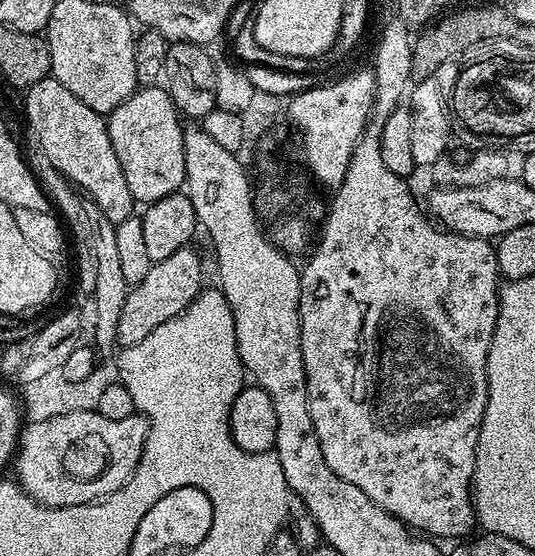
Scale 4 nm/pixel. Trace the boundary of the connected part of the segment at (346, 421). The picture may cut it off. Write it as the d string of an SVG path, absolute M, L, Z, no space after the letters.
M400 20L387 23L381 30L381 39L377 42L377 55L371 63L373 79L377 85L373 97L373 111L369 113L369 122L366 123L365 130L355 144L351 162L347 164L347 176L343 176L343 180L336 186L334 194L337 195L334 196L333 203L328 203L327 213L319 230L319 241L316 243L317 251L315 246L308 255L309 263L301 270L299 292L301 359L307 376L311 424L315 424L315 436L319 436L319 448L323 448L323 460L327 468L331 468L335 476L347 480L347 484L355 484L355 488L359 488L359 492L366 494L376 506L383 508L414 531L437 540L442 540L441 538L465 540L474 533L473 526L475 530L475 511L471 493L475 472L475 452L487 408L487 356L499 316L497 251L492 241L472 238L466 234L455 234L452 230L438 225L423 209L422 203L420 206L413 199L408 186L410 183L395 176L395 172L390 172L387 164L383 164L383 154L379 152L379 140L383 134L383 124L387 124L387 116L391 116L391 112L395 112L395 108L402 105L405 82L407 83L407 76L411 72L413 43L410 27Z

